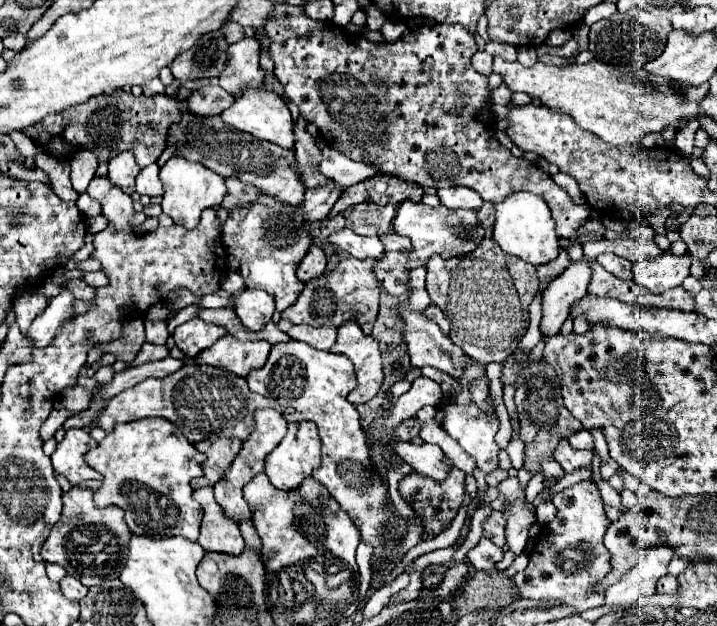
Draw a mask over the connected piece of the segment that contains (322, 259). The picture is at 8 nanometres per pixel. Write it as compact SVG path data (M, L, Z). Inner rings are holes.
M312 246L308 250L308 254L304 256L304 260L300 262L296 274L298 274L300 282L308 282L312 278L322 276L324 270L326 270L326 256L324 256L324 252L318 246Z

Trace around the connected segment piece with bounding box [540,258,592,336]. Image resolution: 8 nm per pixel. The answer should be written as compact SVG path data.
M576 260L550 282L550 288L544 290L542 296L542 322L540 332L546 336L554 336L560 332L562 322L566 320L570 306L586 294L586 288L592 278L592 270L588 268L590 260Z

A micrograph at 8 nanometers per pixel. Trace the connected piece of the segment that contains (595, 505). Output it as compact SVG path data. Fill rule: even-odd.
M584 480L558 492L552 502L558 514L548 526L544 526L542 534L536 538L534 554L530 554L528 568L516 574L512 582L524 598L558 598L578 610L602 606L604 594L592 592L592 584L604 580L612 564L602 542L610 520L604 512L600 492L592 480Z

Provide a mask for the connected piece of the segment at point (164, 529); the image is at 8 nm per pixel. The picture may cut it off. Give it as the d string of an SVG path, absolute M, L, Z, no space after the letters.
M142 418L128 424L116 424L98 448L86 454L86 464L104 476L102 488L94 494L96 508L118 506L126 512L126 524L132 534L140 536L184 536L192 542L198 540L202 508L192 498L190 480L200 476L200 452L184 438L184 434L164 418Z

